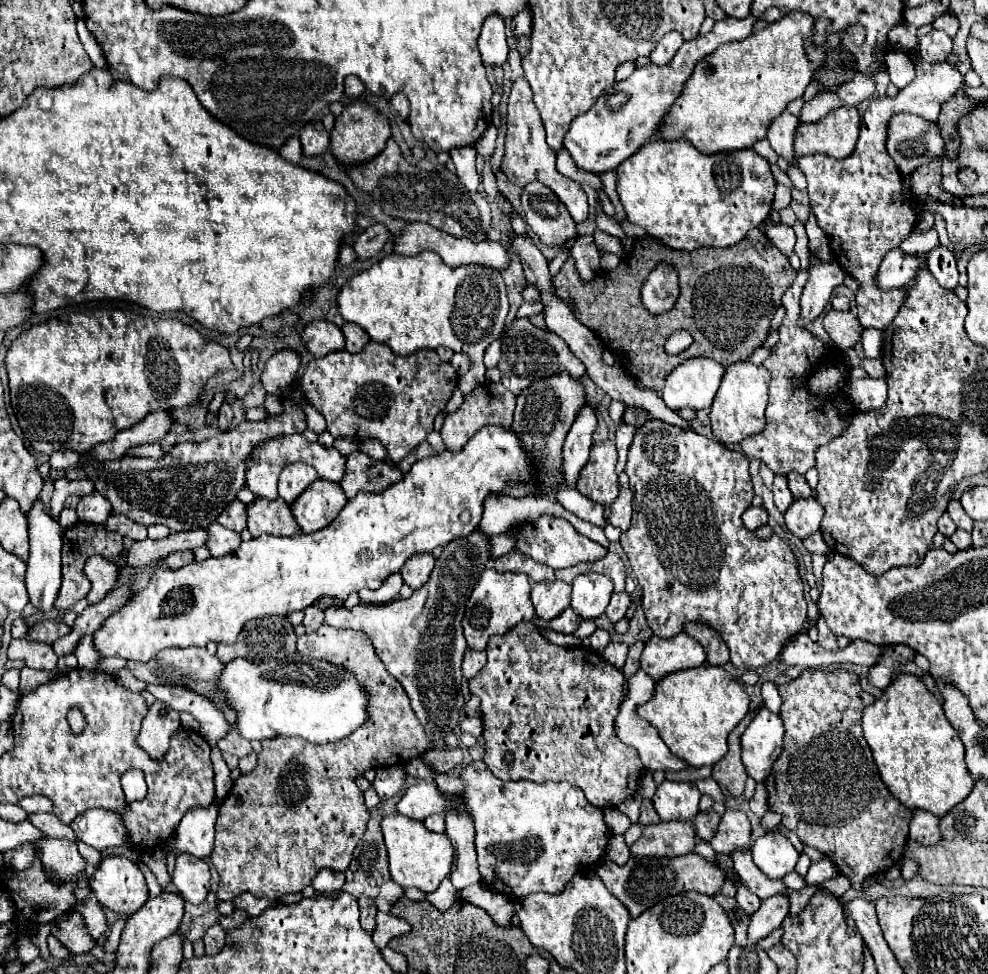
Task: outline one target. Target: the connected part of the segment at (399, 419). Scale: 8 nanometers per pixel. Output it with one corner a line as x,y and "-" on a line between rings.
368,342
358,354
338,350
312,360
304,366
300,378
300,388
306,392
312,406
326,418
328,432
334,438
376,438
394,464
426,440
436,414
446,406
456,384
458,372
450,362
440,360
434,350
396,356
390,348
376,342

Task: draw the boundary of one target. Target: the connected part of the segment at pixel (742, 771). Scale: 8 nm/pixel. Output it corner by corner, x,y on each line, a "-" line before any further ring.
760,708
750,710
746,714
746,718
734,728
734,732
728,736
728,752
722,760
718,760
714,764
712,770
712,778
722,784
724,788
728,788
732,792
732,796
738,796
744,792
744,782
748,778
744,762
742,762
742,746
740,746
740,736
746,730
746,726
754,720
754,716
758,714

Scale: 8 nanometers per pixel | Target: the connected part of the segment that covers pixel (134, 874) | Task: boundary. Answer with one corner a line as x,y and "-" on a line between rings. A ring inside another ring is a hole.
124,856
102,858
90,878
90,888
104,908
124,916
134,914
148,900
142,870

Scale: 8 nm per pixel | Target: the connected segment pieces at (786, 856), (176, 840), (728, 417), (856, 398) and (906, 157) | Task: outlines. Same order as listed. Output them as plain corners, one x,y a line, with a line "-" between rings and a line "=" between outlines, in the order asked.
776,830
764,834
752,846
754,864
772,880
780,880
790,874
798,862
798,856
800,854
792,842
=
214,800
214,804
206,808
188,810
176,830
172,832
172,846
178,852
190,852
198,858
206,858
212,852
214,840
214,824
218,818
218,808
222,800
=
736,362
726,368
722,386
712,402
712,432
718,442
730,446
740,444
744,438
758,434
766,424
766,406
768,406
768,384
770,372
764,366
754,366
750,362
=
862,378
850,380
846,384
846,392
852,398
858,410
876,410
882,408
888,394
886,394
886,378
=
914,114
894,116
888,132
888,154
906,176
932,160
946,158
940,126

